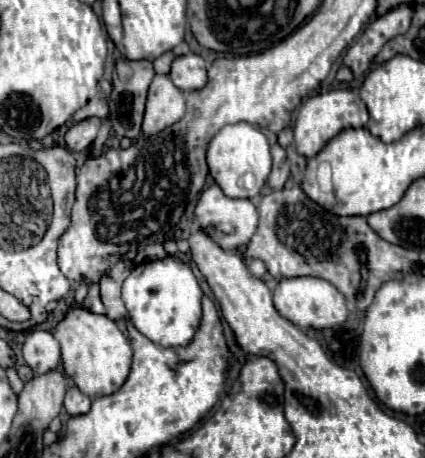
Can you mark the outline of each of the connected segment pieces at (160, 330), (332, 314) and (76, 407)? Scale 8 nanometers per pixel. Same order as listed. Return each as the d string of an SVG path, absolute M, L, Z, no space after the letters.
M174 255L138 265L122 285L122 299L132 325L162 347L186 347L192 341L202 319L202 295L190 265Z
M292 277L292 279L282 279L276 289L274 289L274 307L278 313L298 327L314 327L314 329L328 329L334 325L340 325L348 317L346 309L346 299L344 295L328 281L318 279L318 277Z
M70 387L66 391L66 399L64 399L64 409L70 413L70 415L82 415L82 413L88 413L90 411L90 397L86 397L78 387Z

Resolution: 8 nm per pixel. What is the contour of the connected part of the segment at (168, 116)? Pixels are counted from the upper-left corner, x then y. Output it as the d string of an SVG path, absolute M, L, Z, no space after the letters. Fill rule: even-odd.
M156 75L148 89L142 133L146 137L158 135L184 117L184 107L184 93L170 81L168 75Z

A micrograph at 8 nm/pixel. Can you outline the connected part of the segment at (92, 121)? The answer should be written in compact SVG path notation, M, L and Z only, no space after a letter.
M90 117L84 119L80 123L76 123L74 127L70 127L70 131L66 133L66 145L70 151L84 151L92 145L92 141L96 139L96 133L100 129L100 119L98 117Z

